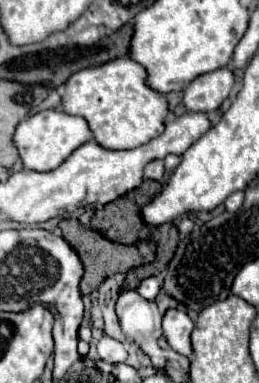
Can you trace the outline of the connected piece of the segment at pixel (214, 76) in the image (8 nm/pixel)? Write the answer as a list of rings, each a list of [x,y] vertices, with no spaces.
[[[219,68],[195,78],[183,92],[183,104],[187,112],[213,112],[233,90],[233,72]]]

